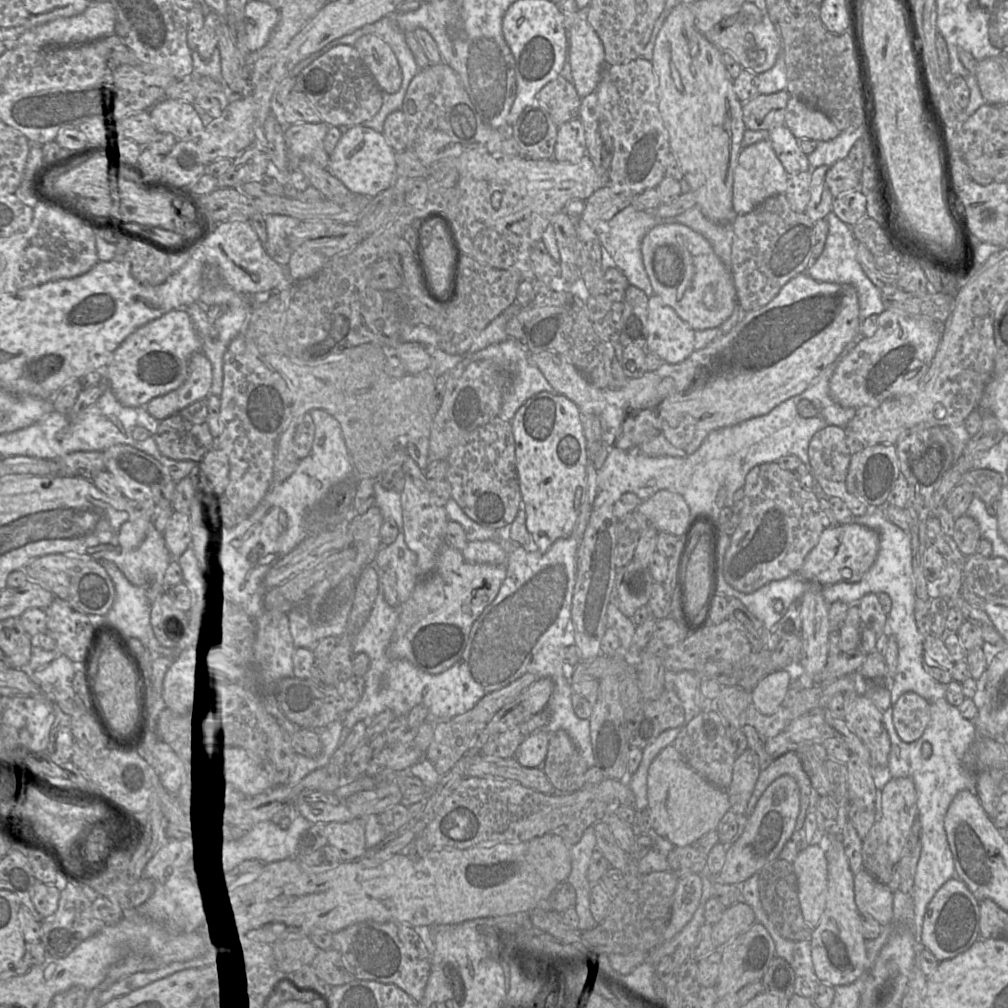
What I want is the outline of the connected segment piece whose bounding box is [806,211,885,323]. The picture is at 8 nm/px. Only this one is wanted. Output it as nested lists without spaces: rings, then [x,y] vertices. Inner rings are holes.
[[[834,211],[826,217],[829,224],[829,232],[821,255],[816,258],[806,270],[813,279],[821,282],[837,284],[849,284],[853,286],[858,295],[859,318],[861,323],[872,314],[881,314],[885,307],[881,298],[881,291],[873,284],[857,261],[858,240],[854,237],[851,227],[841,221]]]

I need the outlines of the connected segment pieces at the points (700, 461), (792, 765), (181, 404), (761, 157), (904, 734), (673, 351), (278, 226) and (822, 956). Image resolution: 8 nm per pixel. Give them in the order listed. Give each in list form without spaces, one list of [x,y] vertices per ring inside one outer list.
[[[801,394],[783,401],[765,415],[711,431],[699,448],[686,457],[650,457],[616,447],[610,448],[602,467],[598,470],[598,494],[593,508],[599,508],[603,504],[613,506],[627,492],[636,494],[644,501],[657,491],[666,489],[683,496],[695,521],[708,521],[719,533],[721,529],[717,521],[721,509],[716,504],[719,489],[726,489],[724,508],[733,507],[734,493],[744,487],[748,472],[757,465],[776,462],[784,456],[798,457],[812,477],[812,491],[818,495],[818,499],[826,497],[822,495],[809,463],[808,446],[813,435],[825,428],[827,423],[821,416],[801,417],[797,411],[800,397]]]
[[[795,751],[786,752],[782,756],[774,759],[766,769],[761,770],[758,782],[754,787],[752,797],[749,799],[746,808],[747,814],[745,814],[745,816],[747,818],[751,816],[759,798],[766,788],[776,778],[782,775],[789,775],[794,778],[799,787],[800,811],[796,821],[796,830],[799,830],[803,827],[805,822],[812,785]]]
[[[203,352],[194,353],[189,361],[189,374],[176,390],[153,398],[145,409],[156,420],[162,421],[194,402],[207,399],[213,379],[212,363]]]
[[[769,139],[743,147],[733,175],[733,210],[737,215],[751,212],[767,198],[784,194],[789,175],[775,154]]]
[[[915,692],[903,693],[893,706],[893,724],[901,740],[912,743],[920,739],[931,720],[928,701]]]
[[[653,294],[648,300],[646,350],[668,364],[678,364],[695,350],[695,331],[673,308]]]
[[[271,214],[265,216],[267,228],[266,253],[281,266],[287,266],[292,249],[287,237],[301,221],[287,215]]]
[[[827,832],[824,834],[824,853],[828,872],[827,898],[819,924],[812,930],[811,959],[820,983],[845,986],[852,984],[866,971],[867,950],[854,899],[854,873],[849,867],[842,842],[827,841]]]

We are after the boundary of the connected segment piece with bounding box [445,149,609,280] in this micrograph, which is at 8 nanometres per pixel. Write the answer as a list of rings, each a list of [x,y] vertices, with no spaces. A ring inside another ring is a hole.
[[[465,149],[457,157],[459,181],[455,195],[448,203],[446,216],[451,221],[462,254],[484,266],[518,271],[522,279],[534,280],[530,251],[542,239],[552,218],[563,211],[572,199],[586,201],[596,190],[609,185],[596,171],[586,154],[578,163],[562,163],[552,159],[528,159],[521,155],[492,154],[486,149]]]

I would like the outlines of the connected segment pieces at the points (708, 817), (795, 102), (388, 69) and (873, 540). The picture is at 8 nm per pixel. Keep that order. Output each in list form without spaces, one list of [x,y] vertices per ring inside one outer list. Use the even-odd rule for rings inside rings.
[[[672,745],[665,747],[649,766],[647,798],[647,809],[653,822],[653,830],[674,847],[692,846],[704,834],[716,830],[721,818],[730,810],[727,791],[712,785],[690,768]]]
[[[790,95],[786,106],[785,126],[798,140],[829,141],[840,133],[827,116],[794,95]]]
[[[368,34],[354,44],[383,92],[396,93],[402,85],[402,72],[391,47],[379,37]]]
[[[855,522],[823,529],[817,544],[804,559],[798,575],[805,581],[824,586],[839,582],[859,582],[874,564],[880,549],[879,533]]]

